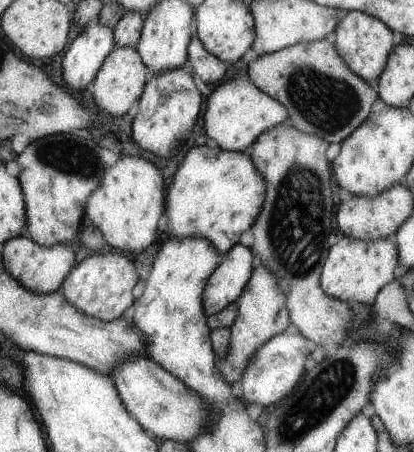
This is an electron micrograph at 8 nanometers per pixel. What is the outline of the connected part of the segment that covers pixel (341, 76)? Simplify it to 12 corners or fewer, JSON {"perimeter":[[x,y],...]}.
{"perimeter":[[331,38],[259,55],[248,76],[330,144],[380,96]]}

